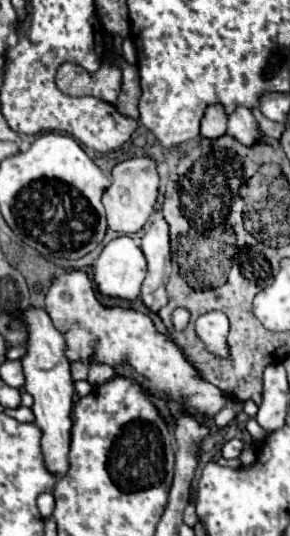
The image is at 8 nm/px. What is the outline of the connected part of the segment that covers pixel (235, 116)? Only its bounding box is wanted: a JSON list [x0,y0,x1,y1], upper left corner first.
[228,106,258,144]

